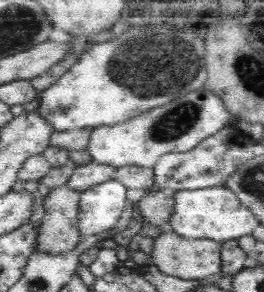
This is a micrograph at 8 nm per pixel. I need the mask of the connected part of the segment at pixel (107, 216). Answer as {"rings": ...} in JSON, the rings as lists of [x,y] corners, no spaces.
{"rings":[[[111,179],[83,190],[78,213],[78,234],[97,235],[113,228],[123,213],[128,188]]]}

